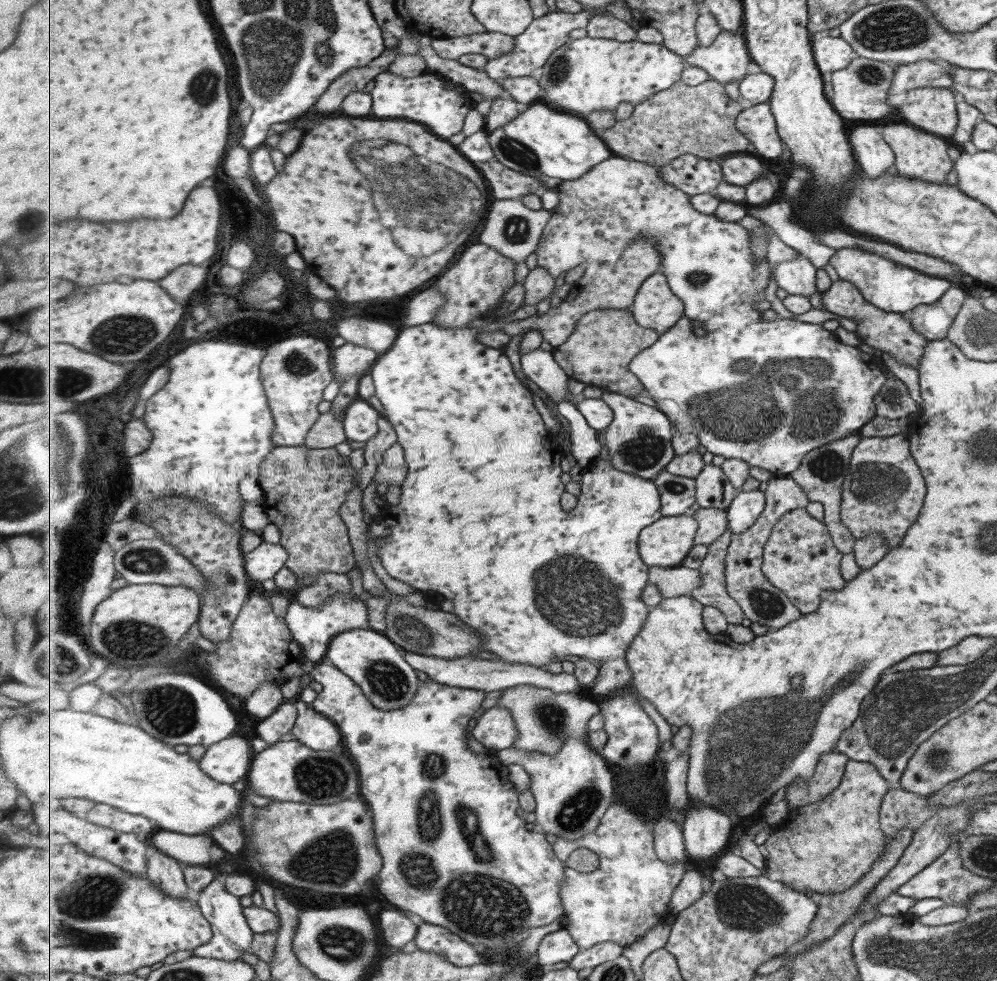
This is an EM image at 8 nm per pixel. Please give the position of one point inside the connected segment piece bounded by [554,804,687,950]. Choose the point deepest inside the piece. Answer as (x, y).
(630, 892)

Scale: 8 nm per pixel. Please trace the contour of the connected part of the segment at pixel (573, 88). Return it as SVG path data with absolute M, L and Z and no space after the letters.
M607 38L569 40L542 67L538 82L546 90L546 104L586 118L596 110L616 111L622 102L637 105L682 80L686 58L664 44Z

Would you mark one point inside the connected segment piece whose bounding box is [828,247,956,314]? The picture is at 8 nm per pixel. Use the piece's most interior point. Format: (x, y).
(892, 287)

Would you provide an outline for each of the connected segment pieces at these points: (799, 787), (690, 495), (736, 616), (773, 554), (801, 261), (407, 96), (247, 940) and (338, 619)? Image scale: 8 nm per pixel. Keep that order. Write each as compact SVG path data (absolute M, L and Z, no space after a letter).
M825 753L819 757L813 776L809 780L798 778L784 797L790 804L791 811L800 810L810 804L823 800L829 792L835 790L844 773L848 757L843 753Z
M662 471L655 479L662 494L664 517L675 517L691 513L697 505L696 480Z
M729 528L726 533L709 546L707 557L701 565L704 583L693 590L693 598L705 606L713 606L725 614L729 624L741 625L747 619L741 605L729 594L726 585L726 559L734 532Z
M799 508L786 513L775 526L765 546L762 569L766 577L795 602L802 615L807 615L818 610L823 592L843 588L841 561L842 554L835 548L825 524L811 518L805 508Z
M799 255L799 259L779 264L773 273L773 278L775 278L778 287L785 289L789 294L800 294L805 297L817 294L816 268L809 263L805 256Z
M423 70L423 76L403 78L387 71L379 72L372 90L373 116L376 118L402 119L429 127L437 137L448 141L451 136L464 129L467 115L477 103L471 99L469 91L453 81L445 80L431 71Z
M219 870L216 879L200 893L198 898L199 908L211 923L213 938L206 945L193 948L193 955L225 961L237 961L243 958L243 954L251 952L255 932L249 926L239 897L231 894L226 889L226 883L223 881L224 876Z
M336 592L324 600L322 606L317 608L308 608L298 600L290 603L288 608L287 625L294 634L296 640L305 646L305 654L315 665L326 661L330 642L334 637L341 633L347 632L353 628L370 628L369 606L366 604L367 595L364 593L357 597L351 597L349 592Z

